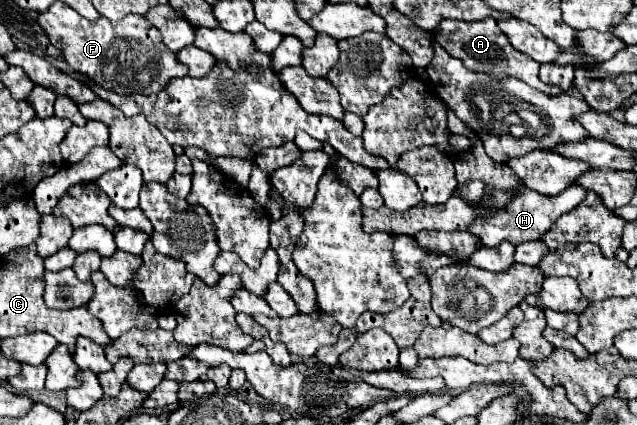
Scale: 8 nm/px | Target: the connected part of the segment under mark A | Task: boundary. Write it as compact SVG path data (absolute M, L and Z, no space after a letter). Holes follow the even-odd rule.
M487 17L484 21L450 21L450 19L446 19L444 23L440 23L434 29L434 39L450 55L462 59L468 69L472 69L476 73L478 71L486 73L490 79L514 77L514 79L520 79L520 81L528 83L530 87L534 87L538 91L544 91L544 95L562 95L564 93L564 91L560 91L560 87L552 87L550 83L540 81L540 77L538 77L538 67L540 65L532 57L516 51L508 43L508 37L502 35L495 19ZM484 21L488 21L488 23L484 23Z

